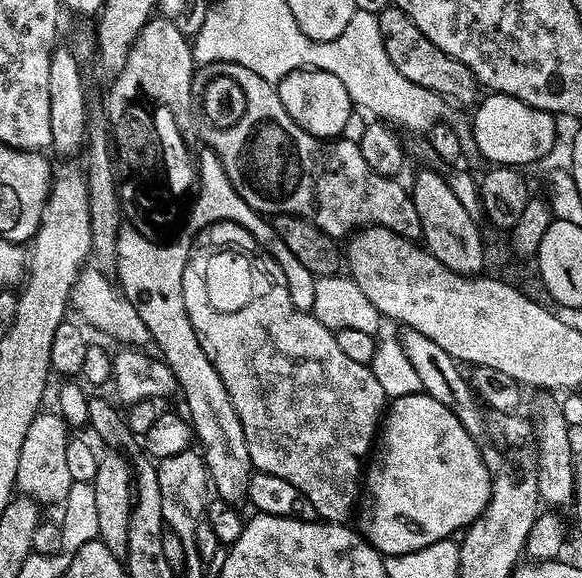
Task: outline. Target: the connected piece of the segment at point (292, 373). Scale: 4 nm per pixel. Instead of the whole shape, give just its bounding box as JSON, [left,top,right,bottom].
[183,255,389,525]

